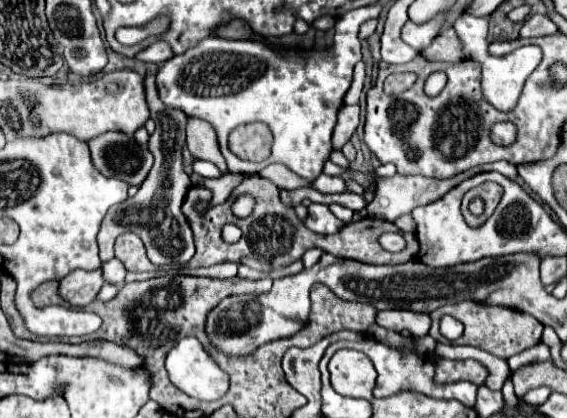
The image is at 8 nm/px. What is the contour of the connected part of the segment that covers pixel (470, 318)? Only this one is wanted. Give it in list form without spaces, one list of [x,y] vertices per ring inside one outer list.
[[[459,302],[459,304],[441,306],[441,308],[437,308],[430,313],[432,323],[429,335],[437,342],[448,342],[439,331],[441,316],[445,316],[445,314],[453,316],[465,326],[463,336],[455,340],[457,344],[475,346],[499,356],[499,358],[509,358],[513,354],[523,352],[525,348],[535,346],[541,340],[541,332],[543,332],[543,324],[537,322],[531,314],[509,310],[509,308],[503,308],[503,306],[487,306],[487,304],[479,304],[479,302]]]

